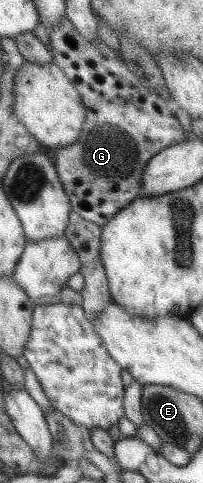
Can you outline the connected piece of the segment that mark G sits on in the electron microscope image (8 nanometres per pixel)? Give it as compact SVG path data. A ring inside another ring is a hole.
M62 16L60 22L52 26L48 33L52 62L56 63L72 82L85 107L85 118L79 138L66 147L50 151L50 155L64 193L68 196L71 211L103 226L113 214L139 195L141 173L152 155L174 143L184 141L185 135L172 112L172 104L167 104L155 91L150 91L140 83L120 59L121 56L116 56L98 37L95 41L87 41L72 28L66 16Z

